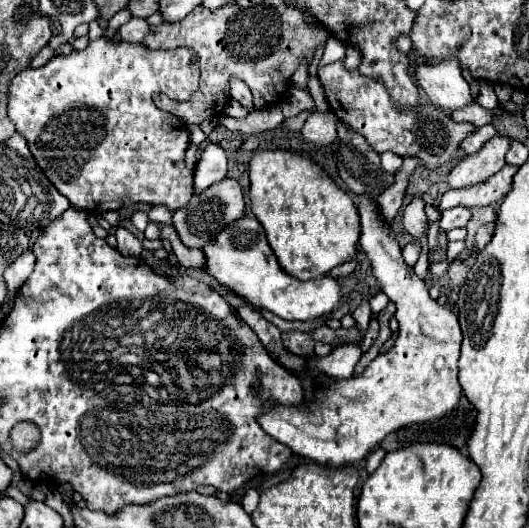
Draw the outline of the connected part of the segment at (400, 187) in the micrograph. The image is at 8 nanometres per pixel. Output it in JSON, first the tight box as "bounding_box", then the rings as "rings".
{"bounding_box":[376,158,418,226],"rings":[[[412,158],[412,160],[404,160],[404,166],[402,166],[402,172],[396,176],[396,184],[392,188],[388,188],[382,196],[376,198],[376,208],[380,210],[382,214],[382,220],[386,224],[392,226],[396,214],[400,212],[400,206],[404,204],[404,188],[408,184],[408,176],[414,172],[418,160]]]}

